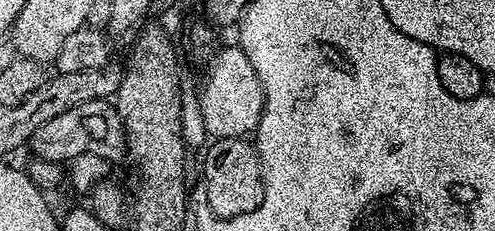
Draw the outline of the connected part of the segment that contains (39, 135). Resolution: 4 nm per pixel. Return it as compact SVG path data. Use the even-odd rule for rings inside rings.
M104 101L79 102L68 111L68 114L65 110L54 110L42 122L35 123L23 139L27 155L35 160L60 163L61 158L69 160L85 151L109 156L117 145L122 145L122 127L114 111ZM68 114L69 118L65 118Z

